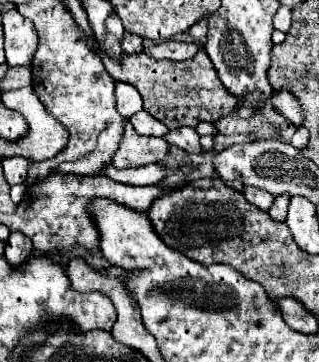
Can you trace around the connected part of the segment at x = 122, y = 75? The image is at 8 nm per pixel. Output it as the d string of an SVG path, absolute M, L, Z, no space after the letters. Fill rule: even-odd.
M100 50L98 54L106 64L108 74L114 80L132 84L144 100L144 110L150 112L154 118L158 118L170 130L180 126L194 128L202 120L216 122L218 118L228 116L238 106L238 98L232 92L226 92L204 50L200 50L194 58L182 62L156 60L146 54L134 54L134 56L124 56L122 62L118 64L114 60L108 60L108 56L102 54Z

